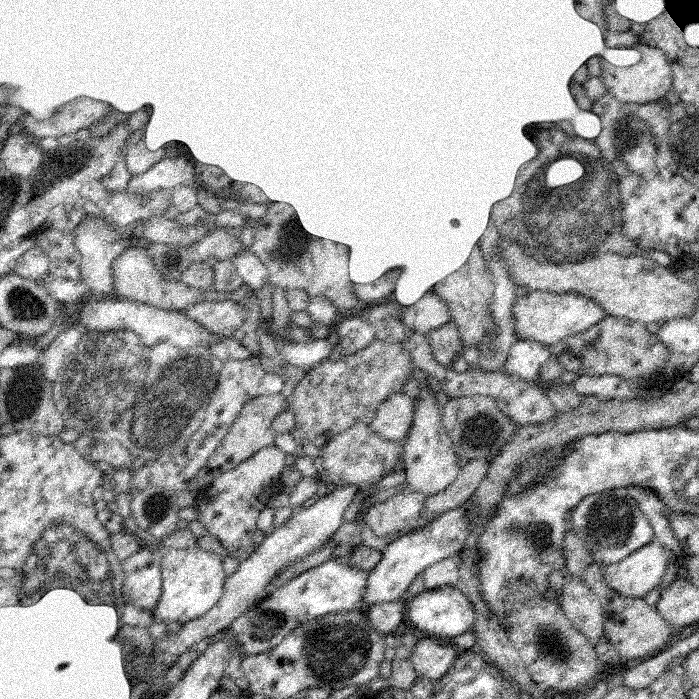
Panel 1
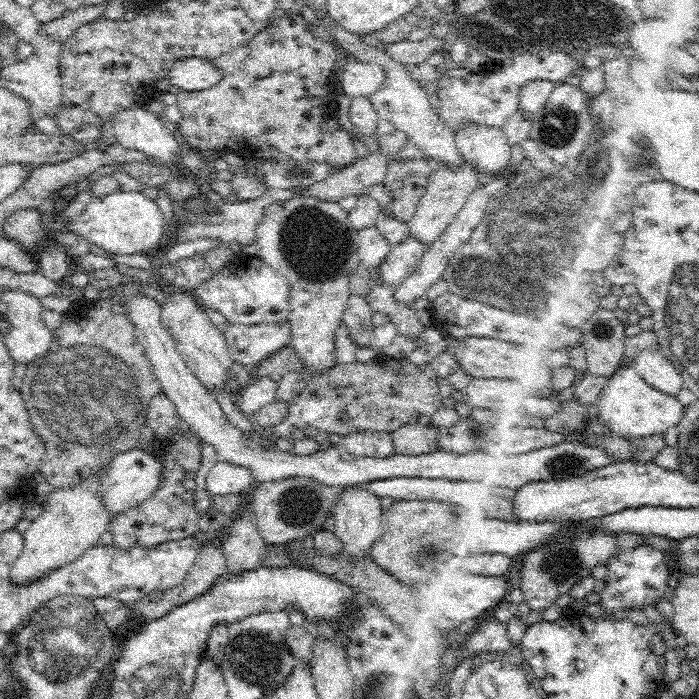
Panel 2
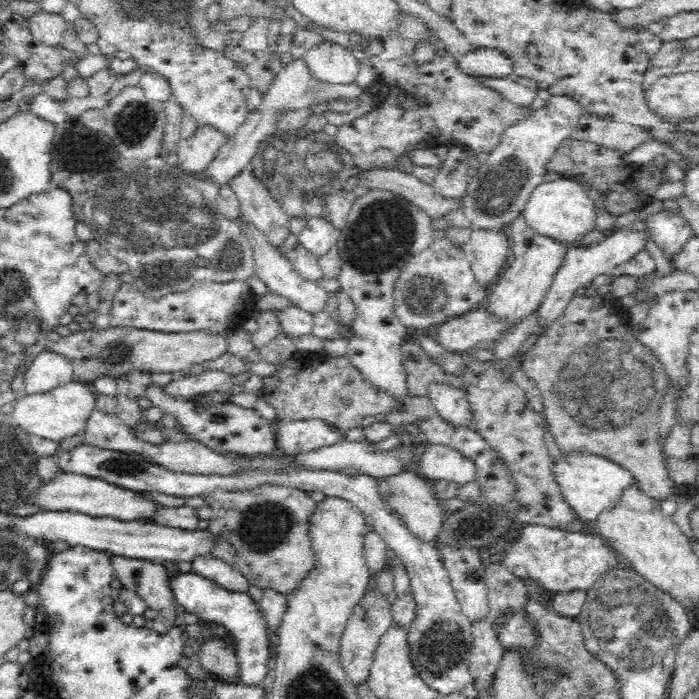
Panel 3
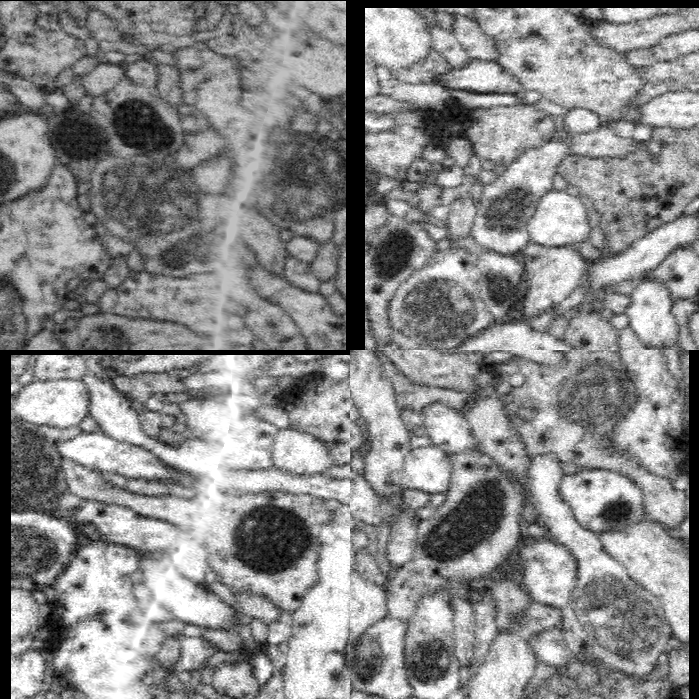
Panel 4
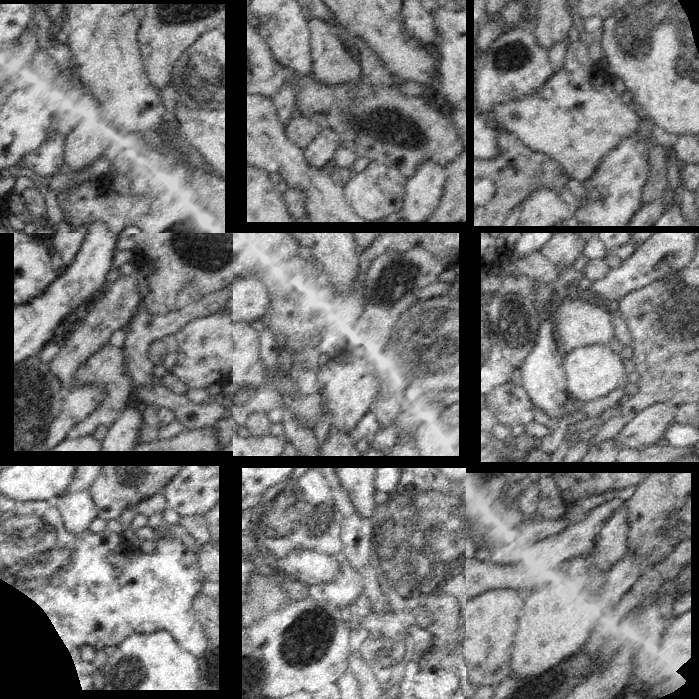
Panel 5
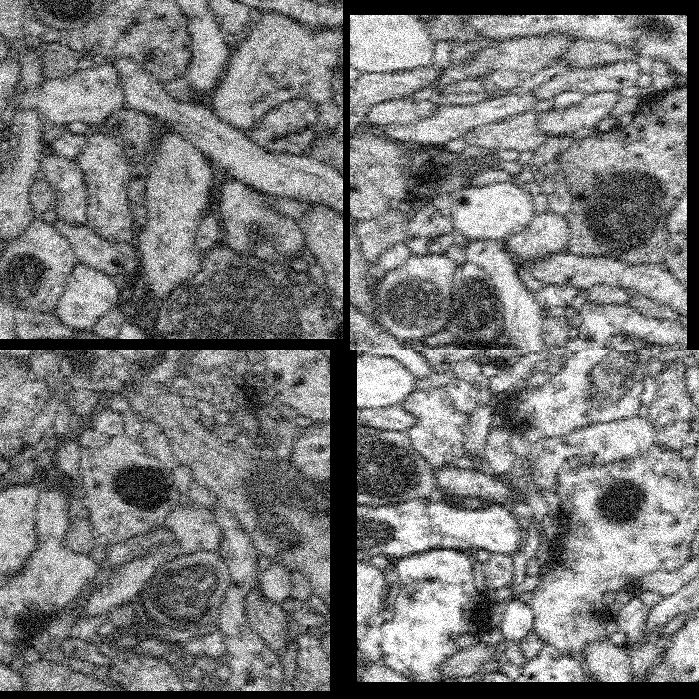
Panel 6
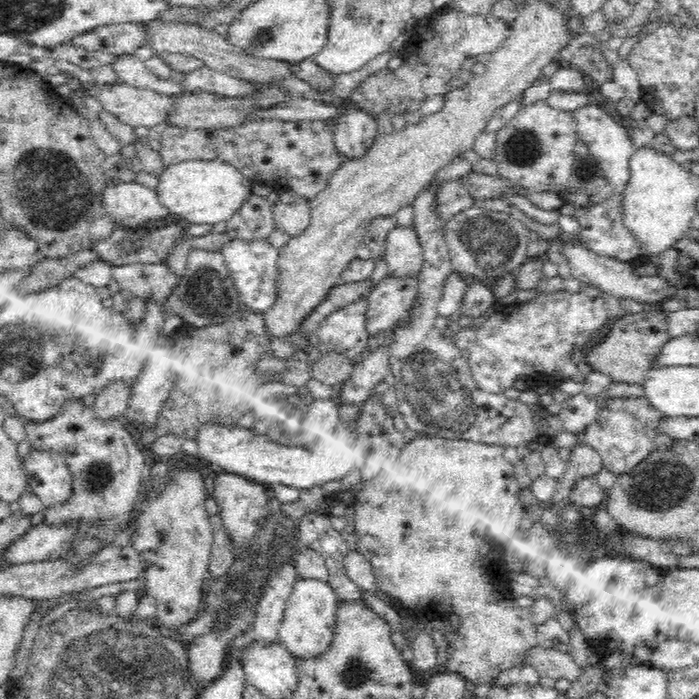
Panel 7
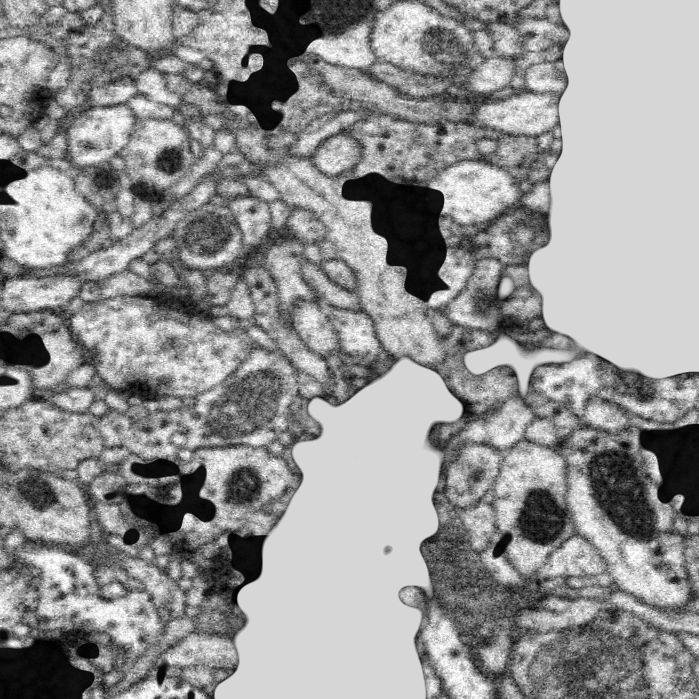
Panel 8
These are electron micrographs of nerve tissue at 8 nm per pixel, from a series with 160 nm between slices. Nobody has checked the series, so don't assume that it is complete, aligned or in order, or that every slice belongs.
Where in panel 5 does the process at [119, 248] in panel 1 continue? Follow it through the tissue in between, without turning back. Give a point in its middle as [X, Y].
[347, 584]

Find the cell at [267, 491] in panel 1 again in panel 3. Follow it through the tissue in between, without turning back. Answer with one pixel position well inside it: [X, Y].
[215, 381]

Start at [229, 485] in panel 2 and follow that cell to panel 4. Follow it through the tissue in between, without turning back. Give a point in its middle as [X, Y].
[428, 469]

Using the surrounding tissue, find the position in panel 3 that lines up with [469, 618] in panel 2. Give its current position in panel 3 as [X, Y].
[232, 628]

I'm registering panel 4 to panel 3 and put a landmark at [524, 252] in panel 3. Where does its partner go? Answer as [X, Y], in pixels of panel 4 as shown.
[536, 269]

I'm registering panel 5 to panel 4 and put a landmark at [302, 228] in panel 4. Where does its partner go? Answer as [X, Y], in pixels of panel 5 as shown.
[402, 490]

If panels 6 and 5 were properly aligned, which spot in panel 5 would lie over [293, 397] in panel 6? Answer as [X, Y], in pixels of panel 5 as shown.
[474, 631]

